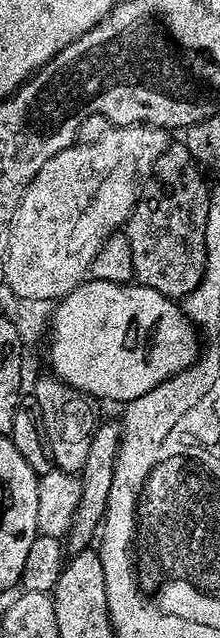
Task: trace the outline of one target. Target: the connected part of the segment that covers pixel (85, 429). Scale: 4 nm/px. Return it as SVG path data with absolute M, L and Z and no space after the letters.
M47 376L38 378L36 386L30 389L30 393L35 397L38 407L42 407L46 439L50 443L52 452L52 464L55 468L67 473L83 474L86 467L86 455L90 455L90 443L98 424L97 402L88 394L70 387L59 377Z

